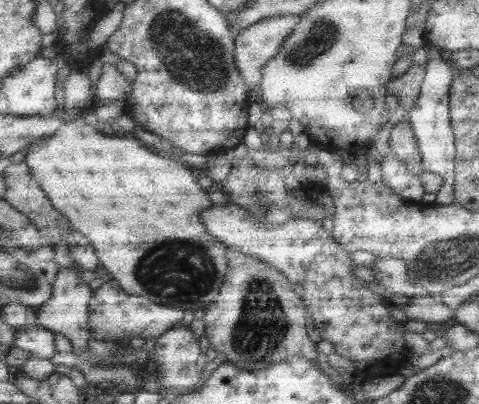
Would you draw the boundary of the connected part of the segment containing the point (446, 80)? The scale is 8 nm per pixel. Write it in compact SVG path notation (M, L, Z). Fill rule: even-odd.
M426 42L428 59L424 64L424 80L420 84L420 93L410 110L409 122L418 144L418 151L425 172L432 172L443 178L443 186L436 194L434 204L451 205L454 202L454 156L456 143L450 121L450 88L456 76L456 68L441 58L440 48Z

